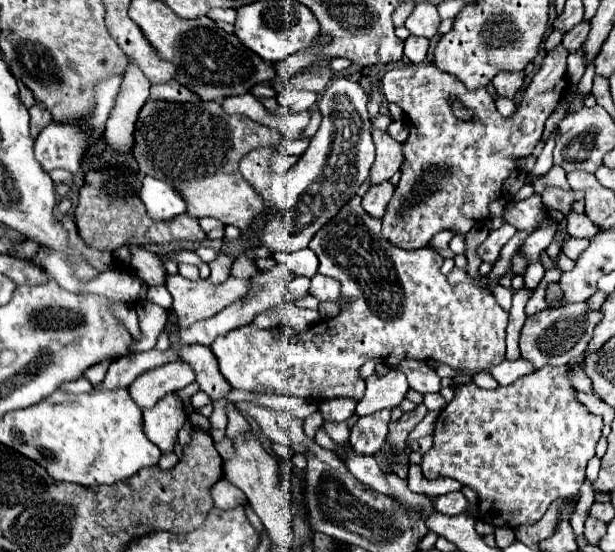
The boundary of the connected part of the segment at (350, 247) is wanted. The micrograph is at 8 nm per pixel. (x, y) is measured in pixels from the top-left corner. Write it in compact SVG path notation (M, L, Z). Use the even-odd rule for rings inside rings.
M358 195L352 197L344 209L340 209L340 213L328 221L320 233L316 233L312 245L308 245L318 255L318 273L336 277L342 283L344 297L348 297L344 311L298 333L290 325L280 325L266 331L246 325L236 329L236 333L228 333L228 337L218 337L210 349L218 359L220 373L234 389L266 395L294 395L310 401L338 397L360 401L364 397L364 383L358 371L368 361L368 357L382 357L388 365L394 365L400 359L436 359L470 377L504 361L508 313L496 303L496 299L488 291L468 283L450 285L440 273L444 259L438 253L432 253L432 249L404 251L388 245L388 241L384 241L380 235L380 219L368 217L360 201L362 199Z

